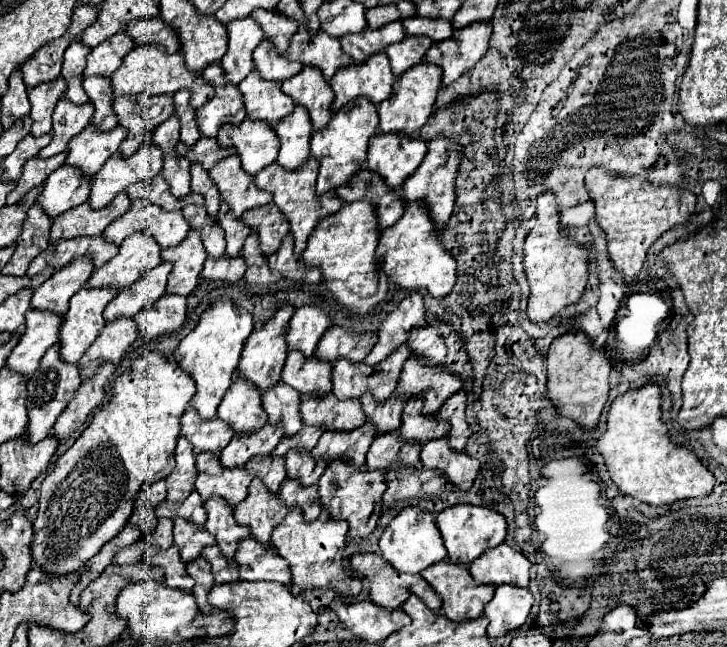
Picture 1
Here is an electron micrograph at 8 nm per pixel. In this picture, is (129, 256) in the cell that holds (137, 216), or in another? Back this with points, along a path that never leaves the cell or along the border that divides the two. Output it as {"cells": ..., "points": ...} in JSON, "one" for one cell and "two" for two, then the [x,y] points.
{"cells":"two","points":[[119,246],[126,237],[131,237],[134,233],[149,232],[151,236],[156,238],[161,249]]}

